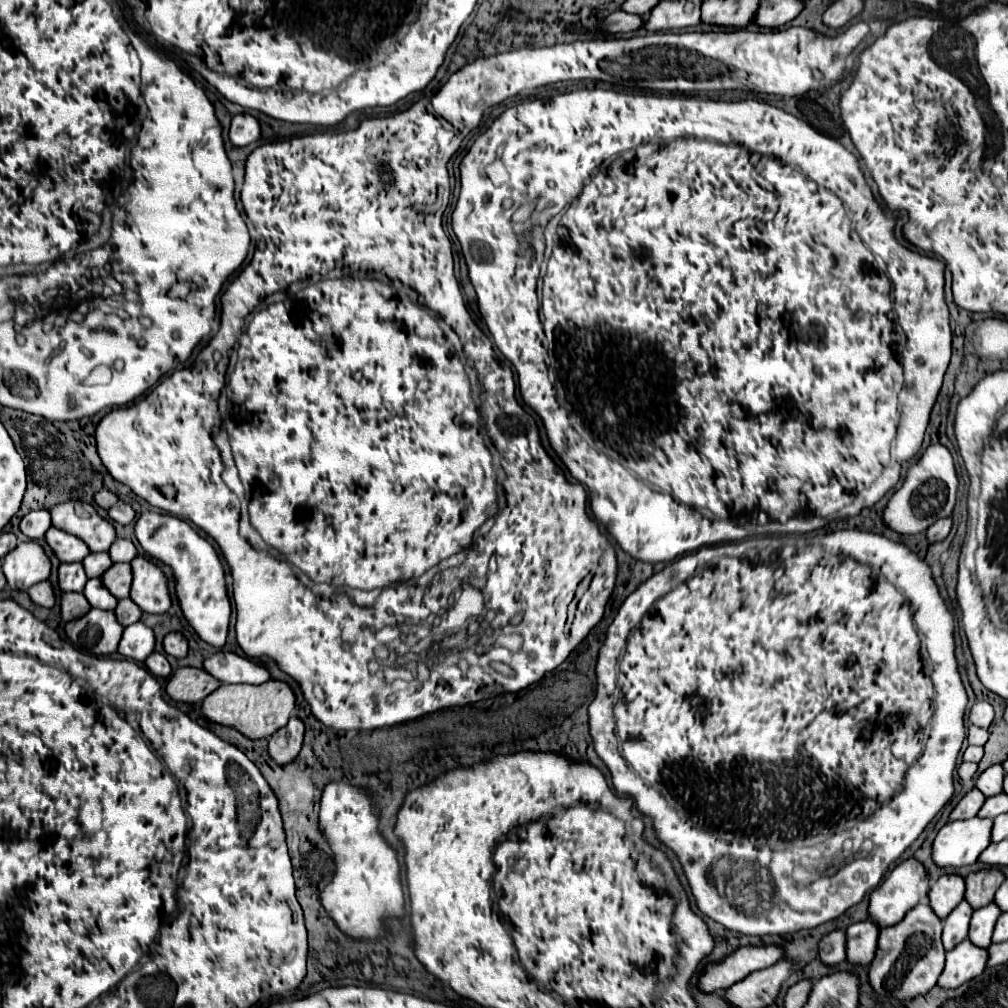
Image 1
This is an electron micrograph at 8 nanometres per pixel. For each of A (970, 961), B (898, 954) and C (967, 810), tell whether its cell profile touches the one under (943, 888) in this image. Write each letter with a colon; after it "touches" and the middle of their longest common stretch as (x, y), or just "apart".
A: apart
B: touches (933, 912)
C: apart

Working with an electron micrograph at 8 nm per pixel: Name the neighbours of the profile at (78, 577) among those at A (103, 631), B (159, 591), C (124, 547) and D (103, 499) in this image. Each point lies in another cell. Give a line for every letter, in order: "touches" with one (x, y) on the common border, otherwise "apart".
A: apart
B: apart
C: apart
D: apart

